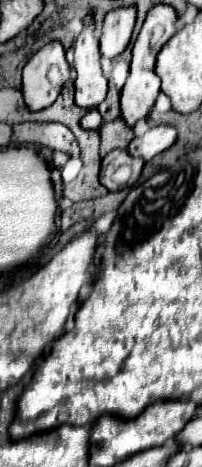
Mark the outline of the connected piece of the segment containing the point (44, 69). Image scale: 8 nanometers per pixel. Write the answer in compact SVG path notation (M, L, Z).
M60 40L42 46L24 66L22 94L30 110L48 108L70 78L70 64Z

